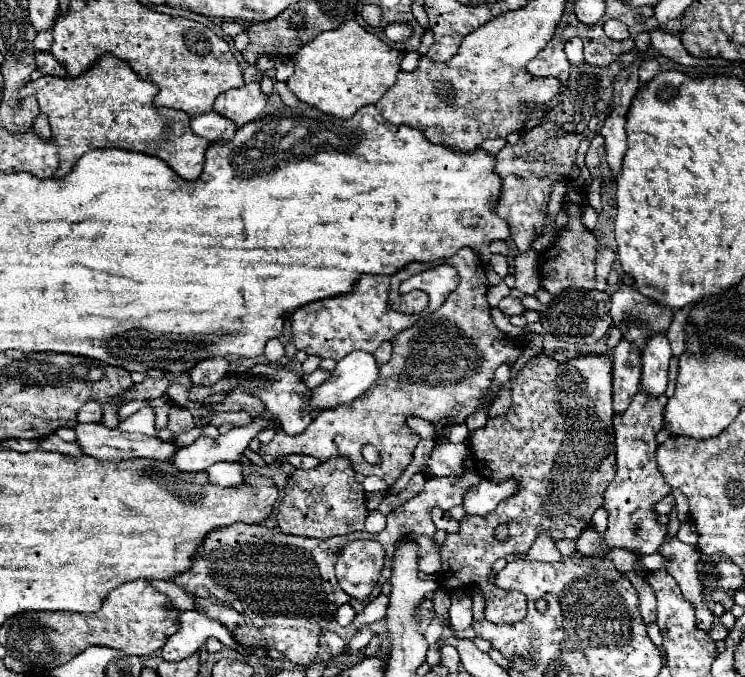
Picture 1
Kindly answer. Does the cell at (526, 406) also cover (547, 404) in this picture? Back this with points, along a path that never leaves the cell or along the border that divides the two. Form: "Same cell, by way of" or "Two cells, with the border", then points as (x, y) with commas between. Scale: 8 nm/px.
Same cell, by way of (534, 413)

